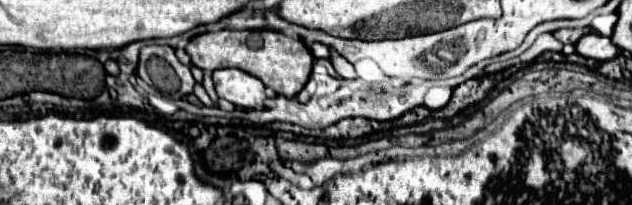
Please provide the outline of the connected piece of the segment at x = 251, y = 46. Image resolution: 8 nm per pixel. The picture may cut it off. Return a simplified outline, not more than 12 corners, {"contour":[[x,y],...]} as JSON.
{"contour":[[274,30],[204,32],[186,44],[202,70],[240,68],[296,96],[314,54]]}

